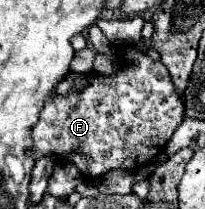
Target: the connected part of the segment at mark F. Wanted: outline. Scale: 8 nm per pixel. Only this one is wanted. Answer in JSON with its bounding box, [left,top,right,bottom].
[27,46,185,178]

